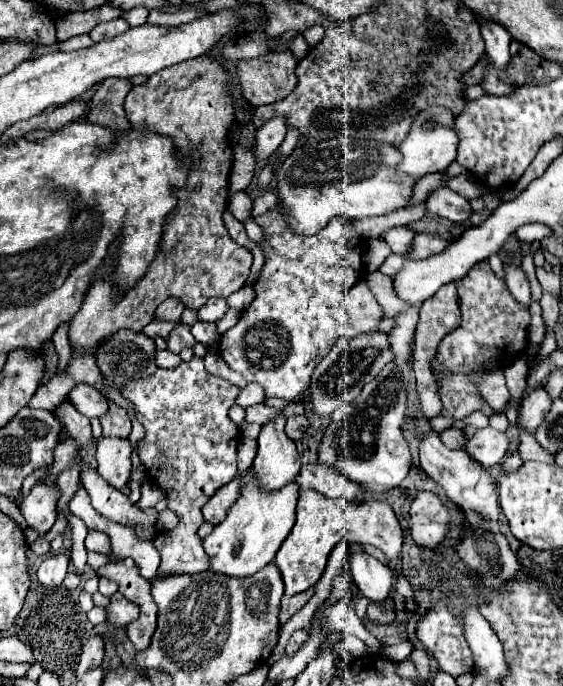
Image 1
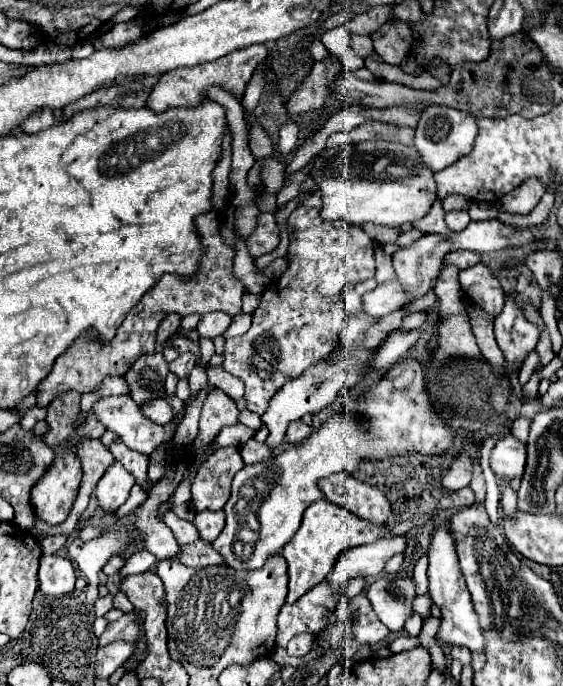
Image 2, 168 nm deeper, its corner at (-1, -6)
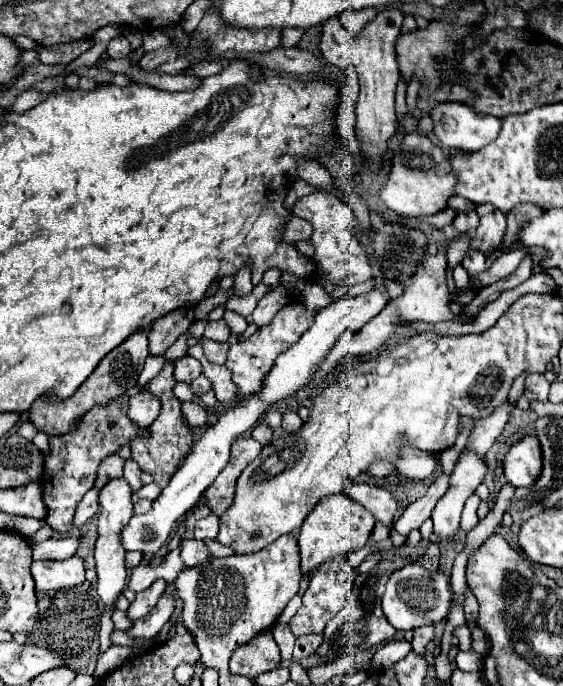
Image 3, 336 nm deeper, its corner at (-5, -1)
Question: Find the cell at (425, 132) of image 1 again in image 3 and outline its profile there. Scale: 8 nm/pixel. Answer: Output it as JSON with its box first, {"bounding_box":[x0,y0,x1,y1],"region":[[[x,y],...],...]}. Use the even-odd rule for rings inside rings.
{"bounding_box":[430,102,500,152],"region":[[[458,102],[438,104],[430,112],[434,120],[434,136],[442,148],[454,152],[476,152],[496,140],[500,132],[500,120],[492,116],[476,114]]]}

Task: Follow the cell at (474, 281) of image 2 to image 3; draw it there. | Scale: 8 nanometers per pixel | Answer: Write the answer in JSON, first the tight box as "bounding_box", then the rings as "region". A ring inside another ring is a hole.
{"bounding_box":[462,254,486,278],"region":[[[466,254],[462,260],[462,266],[468,270],[470,278],[486,270],[486,256],[484,254]]]}

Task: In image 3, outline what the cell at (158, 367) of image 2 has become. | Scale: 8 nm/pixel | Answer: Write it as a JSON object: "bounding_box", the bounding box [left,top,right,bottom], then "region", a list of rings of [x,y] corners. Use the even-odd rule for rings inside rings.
{"bounding_box":[130,362,192,488],"region":[[[166,362],[164,368],[160,370],[160,374],[144,386],[146,392],[154,394],[154,396],[160,400],[160,404],[162,404],[160,416],[156,418],[156,422],[154,422],[152,426],[148,426],[148,434],[146,434],[146,436],[136,436],[136,438],[132,438],[132,442],[130,442],[132,460],[138,462],[138,466],[140,466],[142,472],[152,474],[154,482],[156,482],[158,486],[162,486],[162,488],[170,482],[170,476],[176,472],[178,462],[188,454],[190,444],[192,444],[190,426],[188,426],[188,422],[184,420],[184,416],[182,416],[180,400],[172,394],[174,384],[176,384],[174,364],[172,364],[172,362]]]}

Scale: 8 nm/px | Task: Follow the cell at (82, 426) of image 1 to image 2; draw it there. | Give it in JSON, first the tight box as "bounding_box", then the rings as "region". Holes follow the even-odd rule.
{"bounding_box":[58,439,114,535],"region":[[[84,439],[84,441],[78,445],[78,453],[80,453],[84,477],[82,477],[82,485],[80,485],[76,503],[74,503],[74,507],[72,507],[72,511],[70,511],[70,515],[68,515],[68,519],[58,525],[58,533],[66,533],[66,535],[70,535],[70,533],[74,531],[74,527],[78,525],[82,513],[84,513],[86,507],[88,507],[90,495],[92,495],[96,483],[100,481],[100,477],[104,475],[104,471],[114,463],[112,453],[110,453],[98,439],[92,439],[92,441],[90,441],[90,439]]]}

